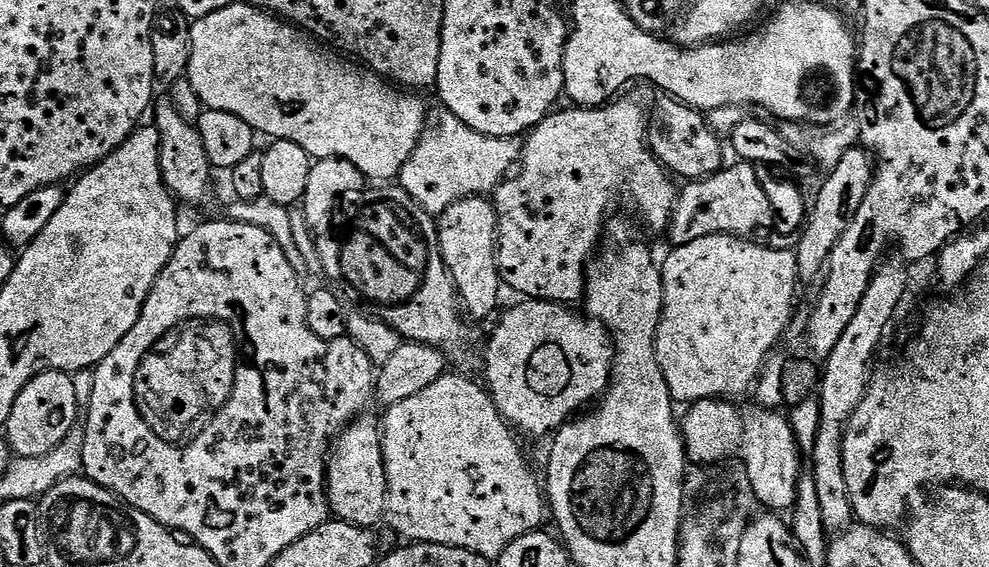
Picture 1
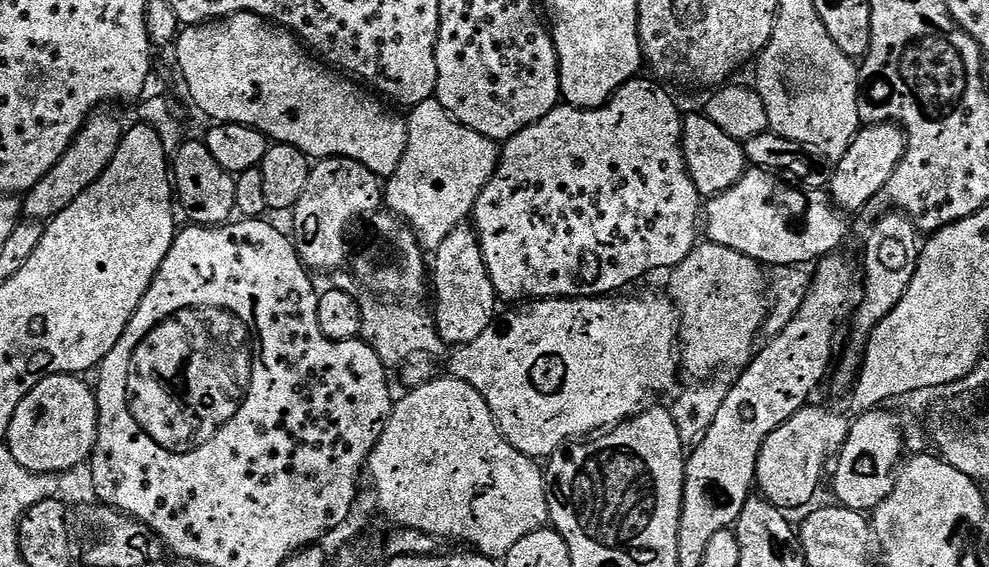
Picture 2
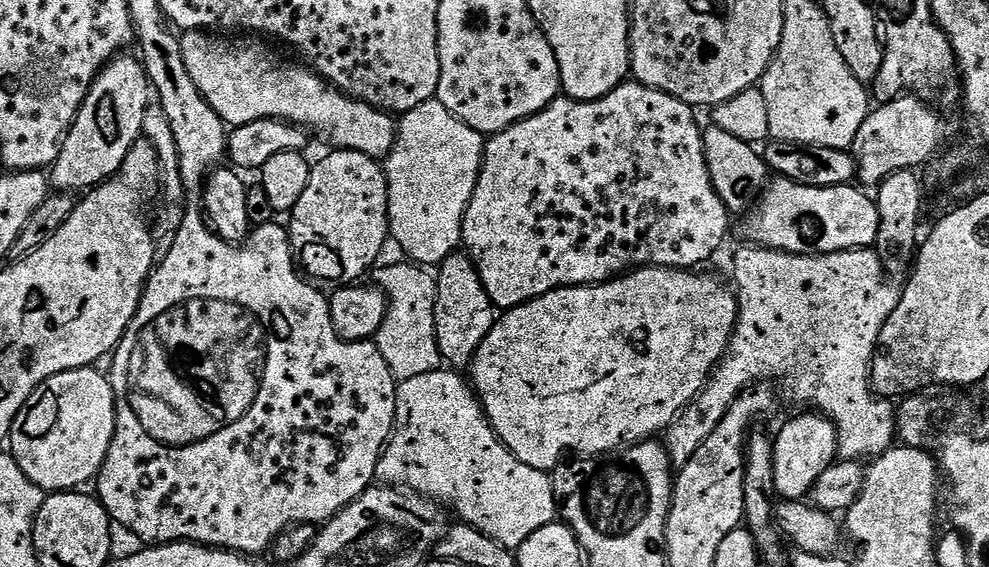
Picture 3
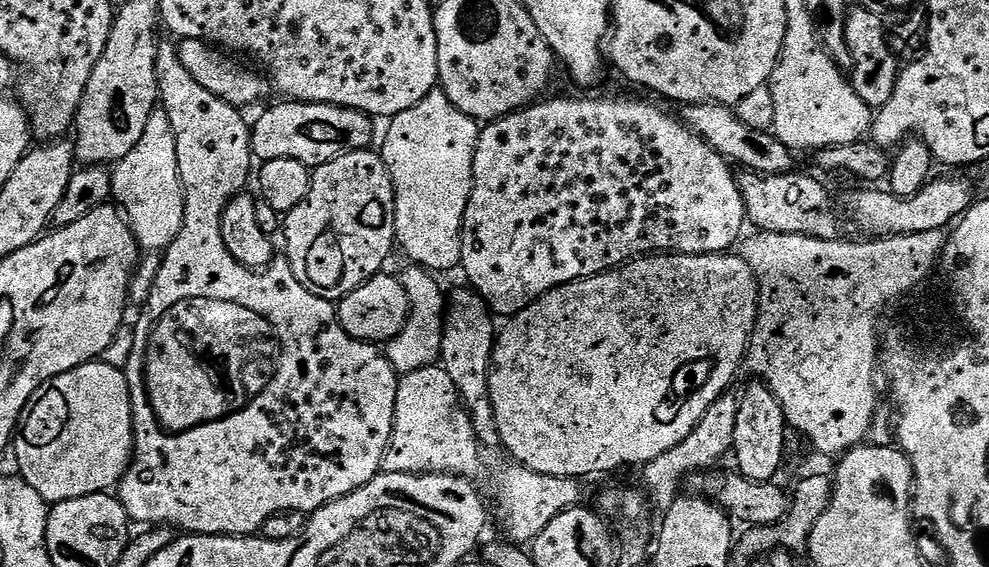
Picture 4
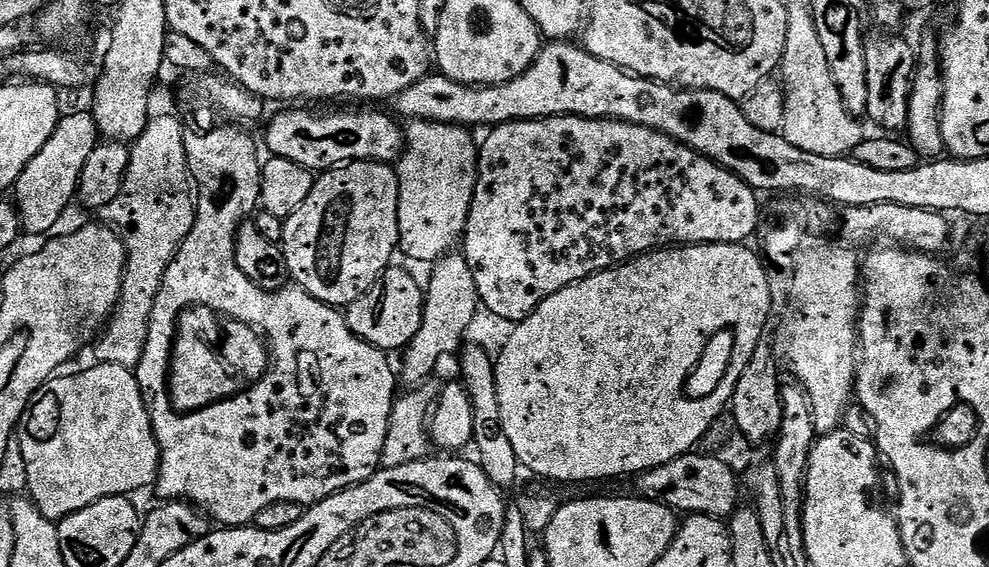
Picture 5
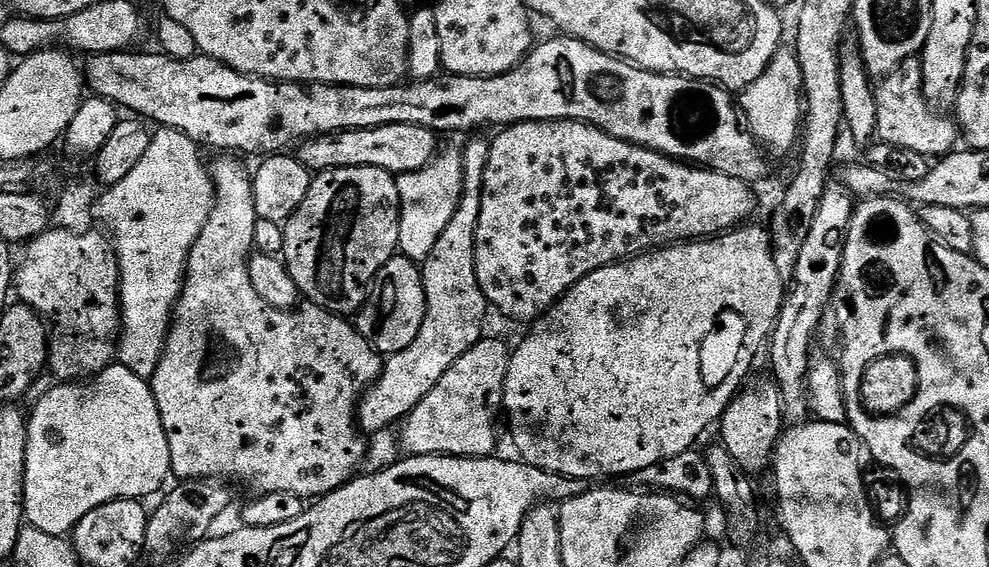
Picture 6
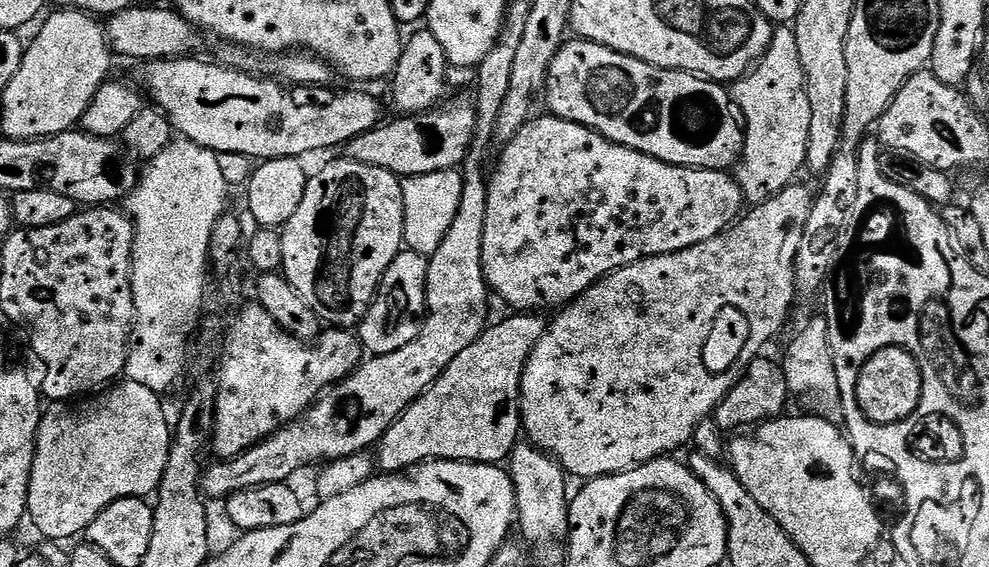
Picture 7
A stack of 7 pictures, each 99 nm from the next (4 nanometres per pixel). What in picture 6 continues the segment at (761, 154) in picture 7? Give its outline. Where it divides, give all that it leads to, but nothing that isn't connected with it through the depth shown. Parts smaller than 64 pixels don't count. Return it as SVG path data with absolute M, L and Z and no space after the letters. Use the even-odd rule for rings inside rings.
M782 46L774 54L770 66L762 70L759 78L738 96L738 108L753 136L765 149L788 152L798 144L802 132L802 113L805 97L802 66L795 47Z

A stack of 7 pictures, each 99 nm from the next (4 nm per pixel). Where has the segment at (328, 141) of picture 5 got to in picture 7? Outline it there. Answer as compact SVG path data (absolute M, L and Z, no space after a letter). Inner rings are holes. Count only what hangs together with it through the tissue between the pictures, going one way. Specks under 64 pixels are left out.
M471 99L450 100L433 111L396 118L393 124L384 122L379 128L371 128L346 145L347 159L390 170L401 178L459 169L472 145L472 135L476 129L476 105Z

